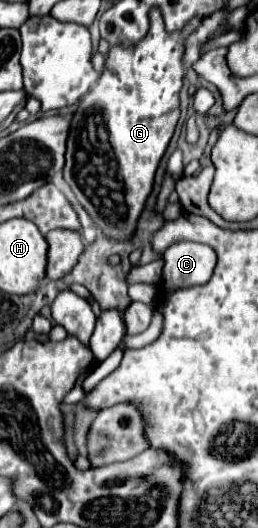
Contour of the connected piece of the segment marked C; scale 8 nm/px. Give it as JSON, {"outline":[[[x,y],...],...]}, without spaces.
{"outline":[[[177,241],[163,253],[163,289],[203,285],[211,279],[217,255],[207,245]]]}

